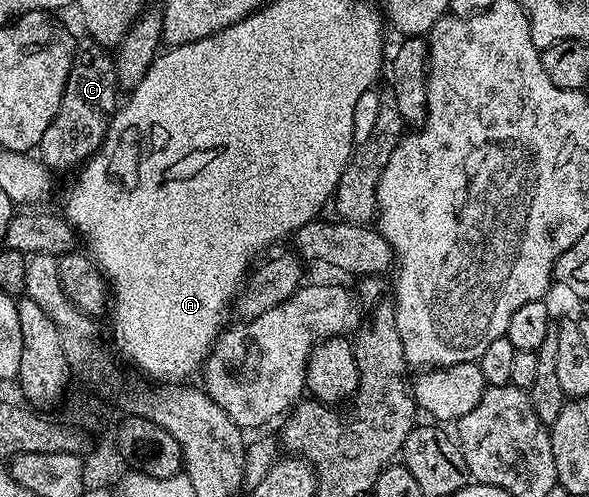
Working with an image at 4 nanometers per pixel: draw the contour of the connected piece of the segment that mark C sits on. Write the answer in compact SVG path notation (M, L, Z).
M96 44L90 47L90 50L76 51L67 76L63 100L59 104L59 112L55 120L51 120L47 132L43 132L39 158L53 172L69 170L72 166L77 168L89 161L92 154L103 144L109 119L119 105L117 69L113 63L113 54Z

